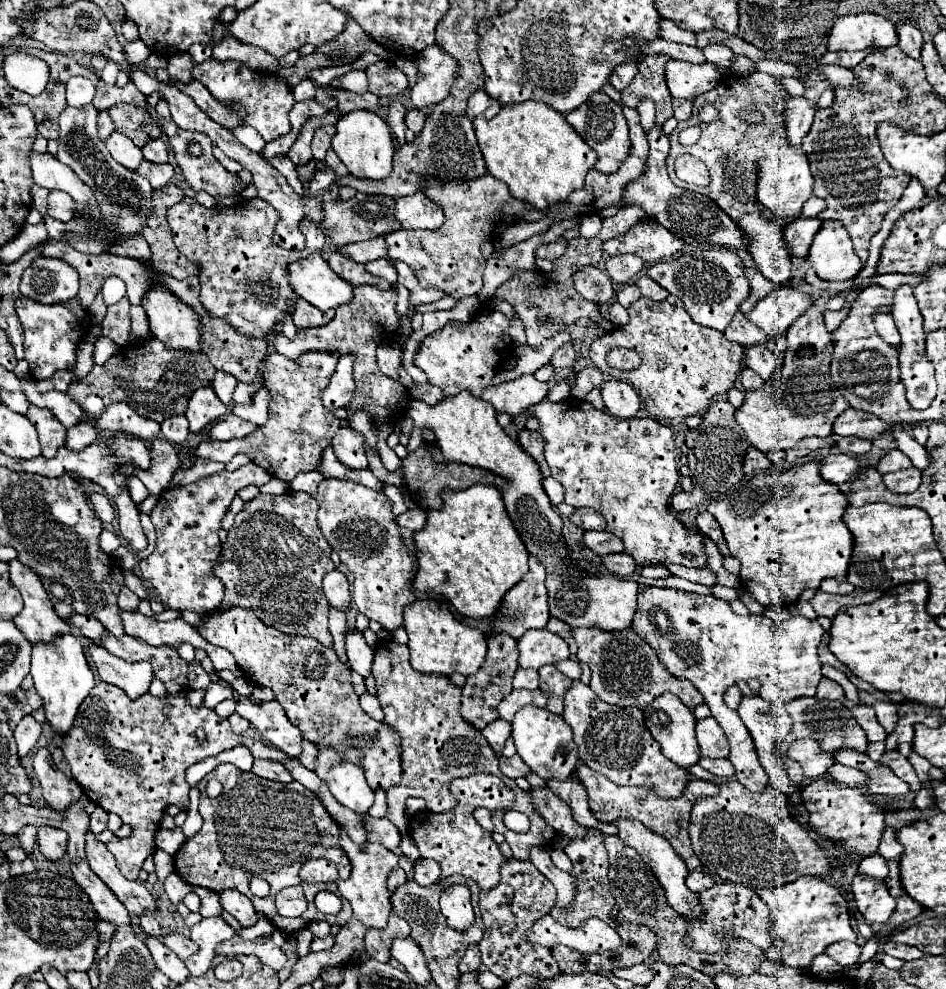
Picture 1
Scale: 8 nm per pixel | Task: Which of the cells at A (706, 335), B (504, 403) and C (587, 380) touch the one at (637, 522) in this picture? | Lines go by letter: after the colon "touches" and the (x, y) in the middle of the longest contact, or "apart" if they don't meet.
A: touches (654, 417)
B: touches (534, 404)
C: touches (576, 397)

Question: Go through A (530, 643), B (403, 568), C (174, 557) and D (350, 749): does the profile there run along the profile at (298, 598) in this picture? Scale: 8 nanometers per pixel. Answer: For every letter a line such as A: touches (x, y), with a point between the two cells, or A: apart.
A: apart
B: touches (319, 526)
C: touches (218, 577)
D: touches (275, 626)

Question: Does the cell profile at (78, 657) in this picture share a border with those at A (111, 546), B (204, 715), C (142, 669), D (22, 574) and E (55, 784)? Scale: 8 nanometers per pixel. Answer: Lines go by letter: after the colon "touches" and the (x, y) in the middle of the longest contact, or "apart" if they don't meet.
A: apart
B: touches (78, 708)
C: touches (95, 674)
D: touches (50, 639)
E: apart

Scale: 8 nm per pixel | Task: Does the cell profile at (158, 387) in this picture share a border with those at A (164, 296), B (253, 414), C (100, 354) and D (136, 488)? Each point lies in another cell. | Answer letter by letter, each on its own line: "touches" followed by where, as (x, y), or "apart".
A: touches (174, 349)
B: apart
C: touches (107, 358)
D: apart

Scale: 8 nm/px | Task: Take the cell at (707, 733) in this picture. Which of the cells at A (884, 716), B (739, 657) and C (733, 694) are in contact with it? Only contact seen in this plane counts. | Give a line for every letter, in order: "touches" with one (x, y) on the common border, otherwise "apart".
A: apart
B: touches (724, 734)
C: apart

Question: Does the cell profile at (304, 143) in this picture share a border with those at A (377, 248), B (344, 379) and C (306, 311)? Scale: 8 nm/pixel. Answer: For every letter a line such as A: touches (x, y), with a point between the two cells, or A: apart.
A: apart
B: apart
C: apart

